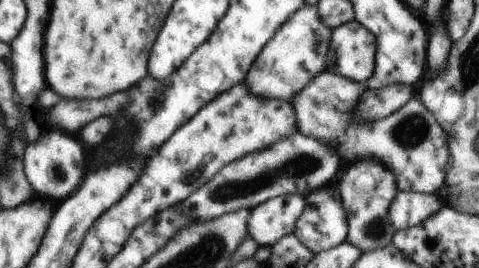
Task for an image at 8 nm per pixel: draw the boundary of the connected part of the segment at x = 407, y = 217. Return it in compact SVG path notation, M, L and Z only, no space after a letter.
M398 190L394 201L390 204L389 220L397 230L413 228L433 216L445 204L438 193Z

